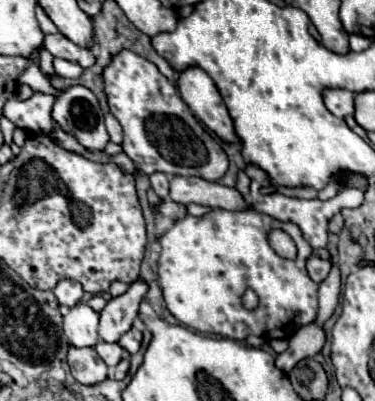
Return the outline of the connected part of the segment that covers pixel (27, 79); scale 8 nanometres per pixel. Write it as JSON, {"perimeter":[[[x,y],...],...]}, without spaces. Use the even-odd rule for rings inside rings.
{"perimeter":[[[29,65],[29,69],[25,69],[25,73],[19,77],[19,83],[27,83],[33,91],[43,91],[43,93],[57,93],[49,79],[45,79],[45,75],[39,71],[39,67]]]}

